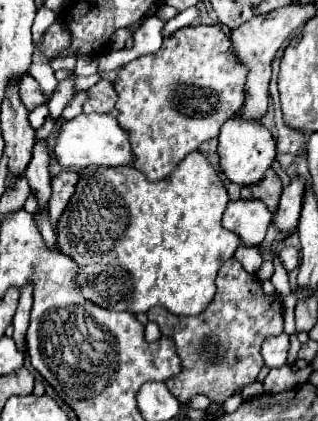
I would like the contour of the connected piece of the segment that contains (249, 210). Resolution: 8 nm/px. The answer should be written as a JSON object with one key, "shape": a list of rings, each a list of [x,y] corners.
{"shape":[[[229,201],[221,225],[233,233],[239,235],[241,245],[245,247],[259,247],[265,239],[267,227],[271,223],[273,215],[267,211],[267,207],[259,201]]]}

